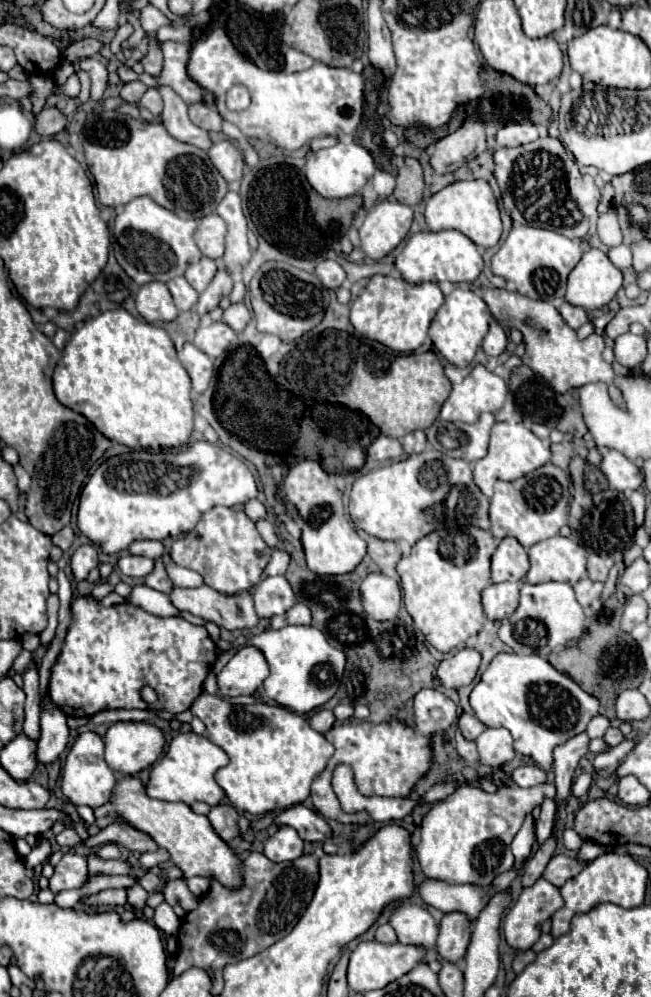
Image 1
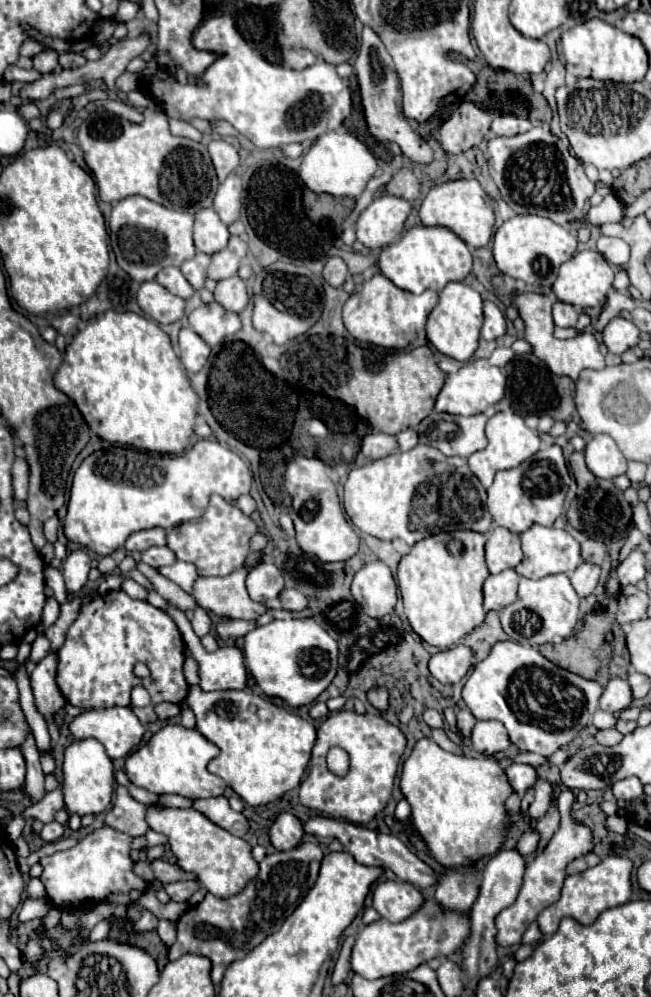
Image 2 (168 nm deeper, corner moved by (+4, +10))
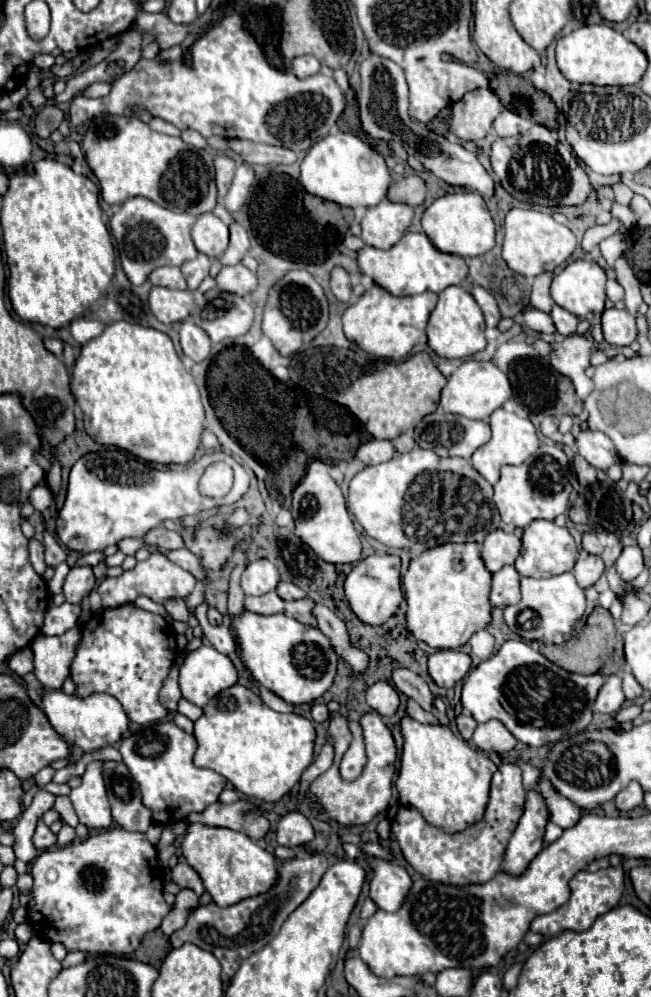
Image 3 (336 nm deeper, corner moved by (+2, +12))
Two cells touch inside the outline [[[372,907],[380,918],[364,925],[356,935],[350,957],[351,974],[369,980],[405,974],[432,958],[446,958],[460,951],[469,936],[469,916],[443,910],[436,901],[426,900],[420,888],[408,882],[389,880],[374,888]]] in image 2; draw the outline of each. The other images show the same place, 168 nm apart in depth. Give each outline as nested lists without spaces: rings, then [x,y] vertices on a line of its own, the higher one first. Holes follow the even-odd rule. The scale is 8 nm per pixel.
[[[389,880],[374,888],[372,907],[389,922],[403,922],[413,916],[426,898],[420,888],[408,882]]]
[[[425,900],[423,906],[403,922],[389,922],[379,918],[364,925],[356,935],[350,957],[351,974],[357,974],[369,980],[384,976],[405,974],[427,963],[432,958],[446,958],[460,951],[465,938],[469,936],[469,916],[443,910],[436,901]]]

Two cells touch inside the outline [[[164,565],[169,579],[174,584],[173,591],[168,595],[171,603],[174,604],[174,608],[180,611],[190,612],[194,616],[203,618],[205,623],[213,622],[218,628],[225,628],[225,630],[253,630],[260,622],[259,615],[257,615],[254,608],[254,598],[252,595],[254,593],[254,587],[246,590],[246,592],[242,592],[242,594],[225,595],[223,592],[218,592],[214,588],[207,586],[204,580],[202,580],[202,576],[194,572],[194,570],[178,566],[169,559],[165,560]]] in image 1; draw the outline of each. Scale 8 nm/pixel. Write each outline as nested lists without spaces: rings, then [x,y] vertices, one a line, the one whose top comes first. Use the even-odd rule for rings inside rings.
[[[169,559],[165,560],[165,571],[167,572],[169,579],[173,582],[174,587],[177,588],[197,588],[203,585],[204,580],[199,573],[189,568],[183,568],[174,564]]]
[[[207,584],[197,588],[177,588],[174,587],[173,591],[169,593],[169,599],[171,603],[174,604],[174,608],[180,611],[184,610],[203,618],[206,622],[213,622],[218,628],[225,628],[225,630],[241,630],[251,629],[253,630],[255,626],[260,622],[259,615],[254,608],[254,598],[252,593],[254,593],[254,587],[242,592],[242,594],[236,595],[225,595],[223,592],[218,592],[214,588],[210,588]]]

